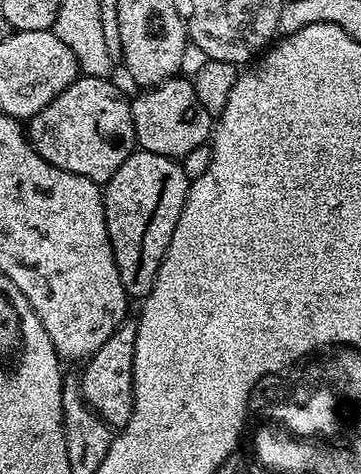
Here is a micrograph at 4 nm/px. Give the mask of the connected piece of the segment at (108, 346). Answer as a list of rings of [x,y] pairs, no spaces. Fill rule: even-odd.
[[[124,320],[121,325],[97,348],[97,352],[86,359],[83,378],[78,379],[83,401],[91,411],[112,428],[122,428],[129,424],[133,412],[133,348],[137,342],[135,322]]]

